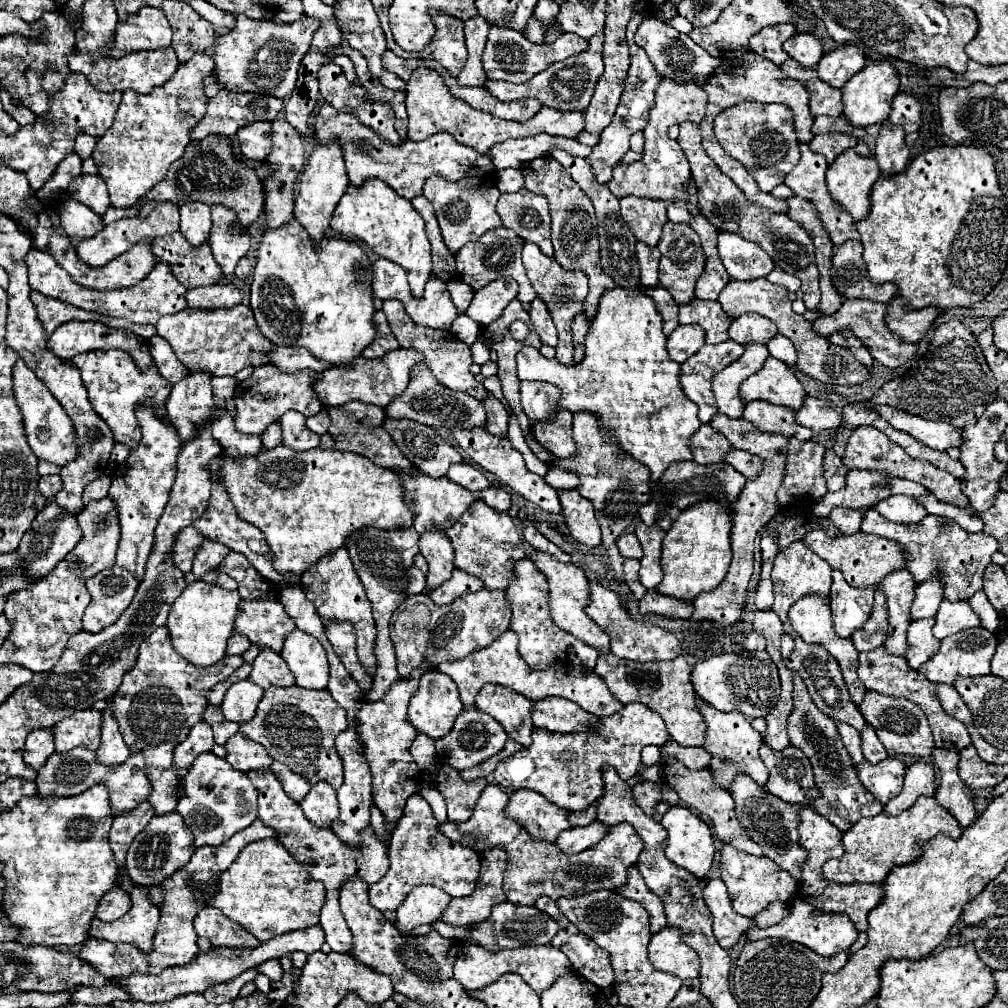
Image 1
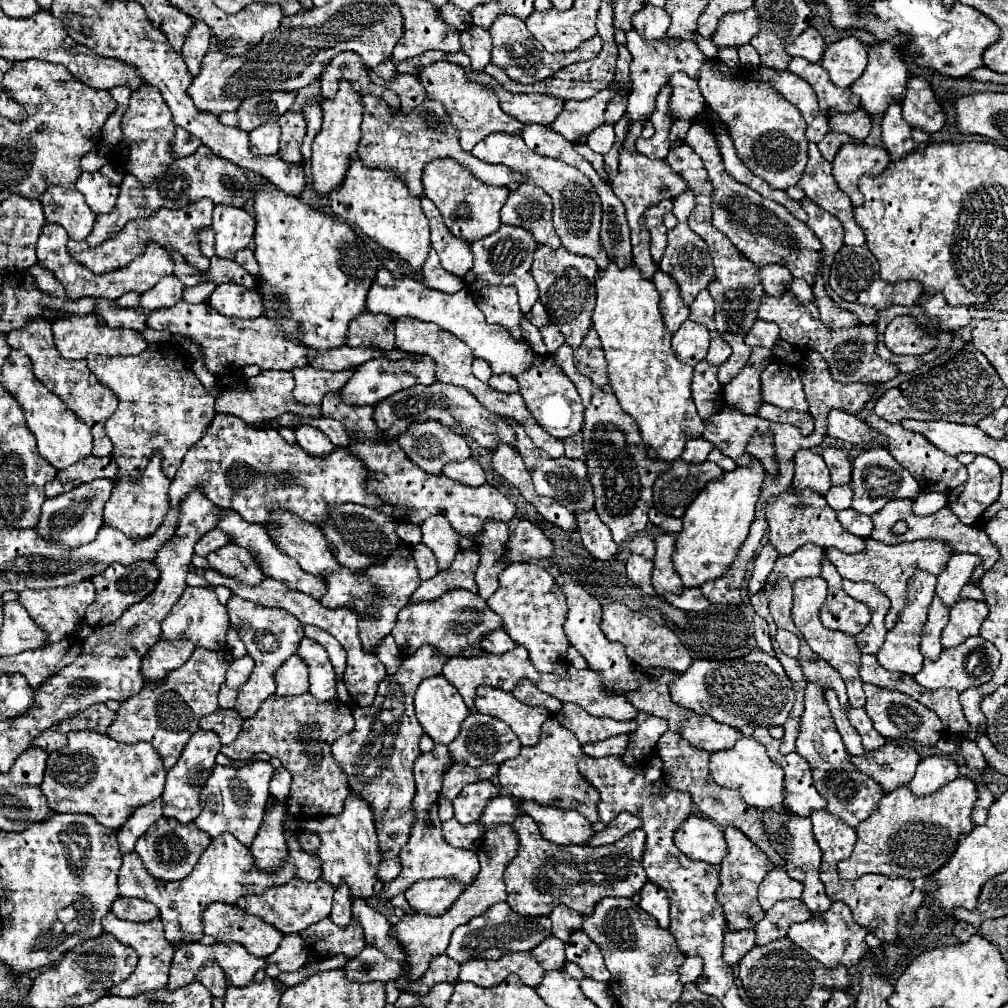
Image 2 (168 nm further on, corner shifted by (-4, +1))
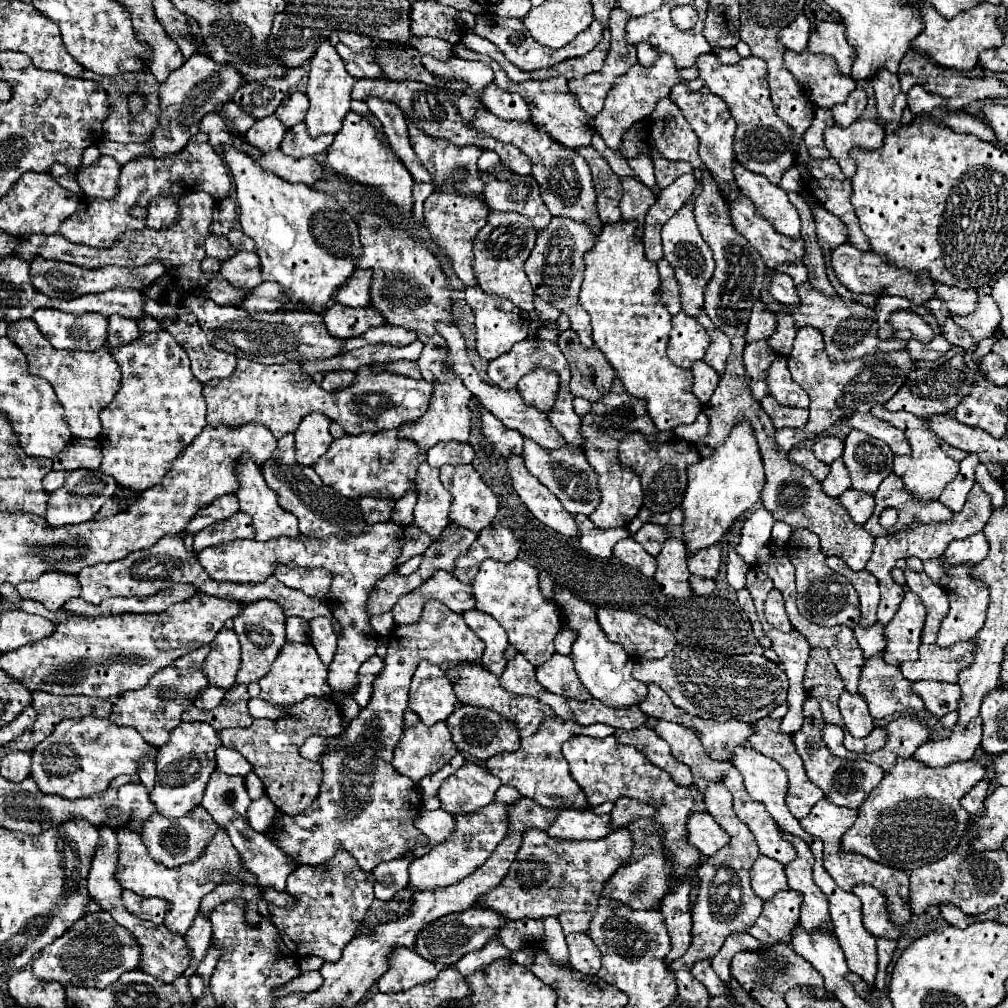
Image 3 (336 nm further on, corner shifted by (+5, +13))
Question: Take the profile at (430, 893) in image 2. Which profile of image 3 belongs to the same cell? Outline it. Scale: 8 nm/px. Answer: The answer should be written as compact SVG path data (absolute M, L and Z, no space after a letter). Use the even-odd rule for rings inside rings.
M490 803L484 809L468 815L458 815L456 817L456 831L454 835L430 849L424 857L416 859L408 873L410 873L410 883L408 887L414 891L434 891L440 887L454 885L474 873L496 849L496 845L504 839L508 831L508 819L506 819L506 805L504 803Z

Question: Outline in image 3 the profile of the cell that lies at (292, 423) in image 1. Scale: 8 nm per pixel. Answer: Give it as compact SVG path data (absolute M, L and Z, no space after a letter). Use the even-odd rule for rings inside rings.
M310 413L300 421L298 429L294 431L298 463L314 465L328 451L328 447L332 443L328 423L330 423L330 419L322 413Z

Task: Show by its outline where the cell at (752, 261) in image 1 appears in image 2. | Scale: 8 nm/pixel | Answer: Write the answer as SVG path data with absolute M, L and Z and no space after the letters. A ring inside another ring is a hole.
M771 265L771 267L761 267L761 281L765 287L765 293L771 297L779 297L787 291L789 283L793 281L793 275L781 267L781 265Z

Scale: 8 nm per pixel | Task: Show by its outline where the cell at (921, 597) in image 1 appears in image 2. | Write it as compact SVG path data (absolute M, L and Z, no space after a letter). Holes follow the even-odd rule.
M955 553L955 555L949 559L947 567L945 567L943 573L937 577L937 595L941 597L941 601L943 601L947 607L951 607L951 605L957 601L963 585L969 583L973 571L975 571L981 563L983 563L981 557L979 557L979 555L971 555L971 553Z

